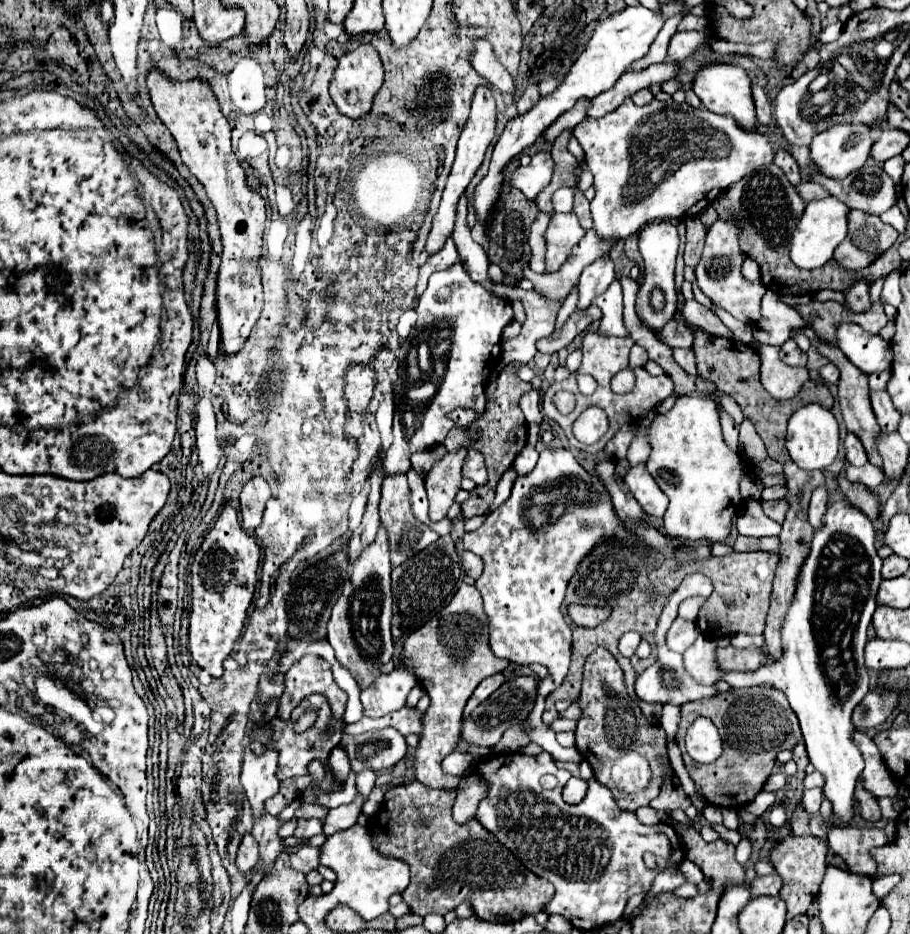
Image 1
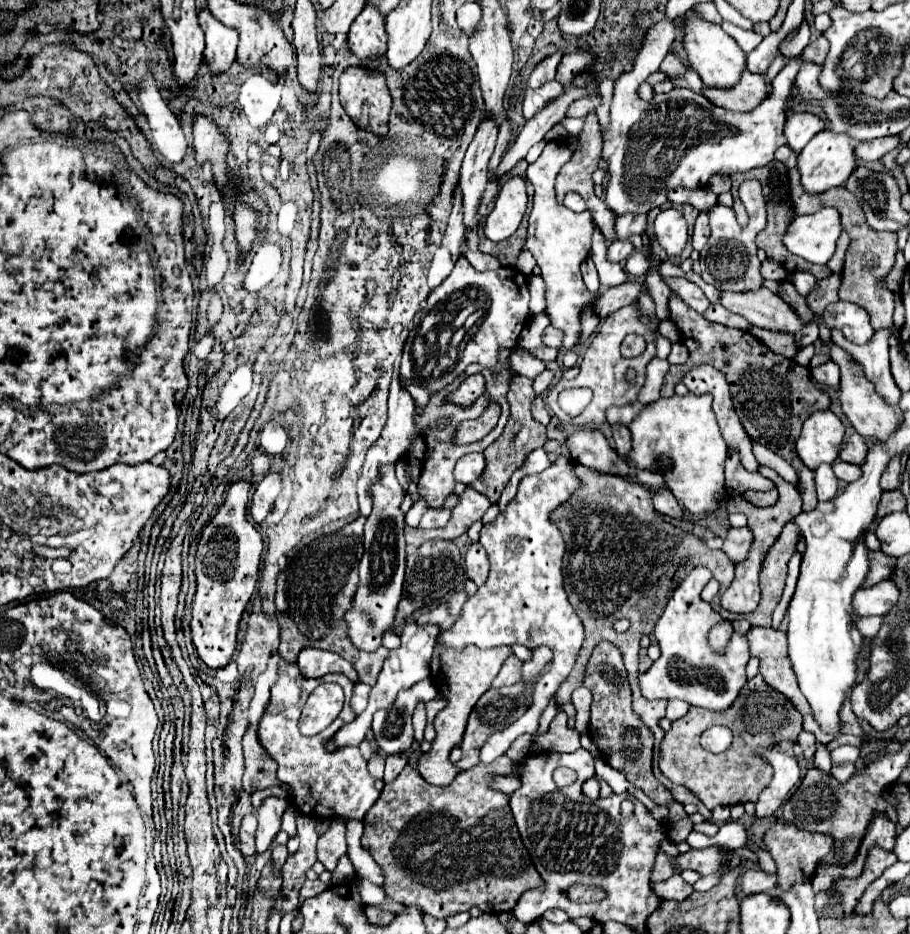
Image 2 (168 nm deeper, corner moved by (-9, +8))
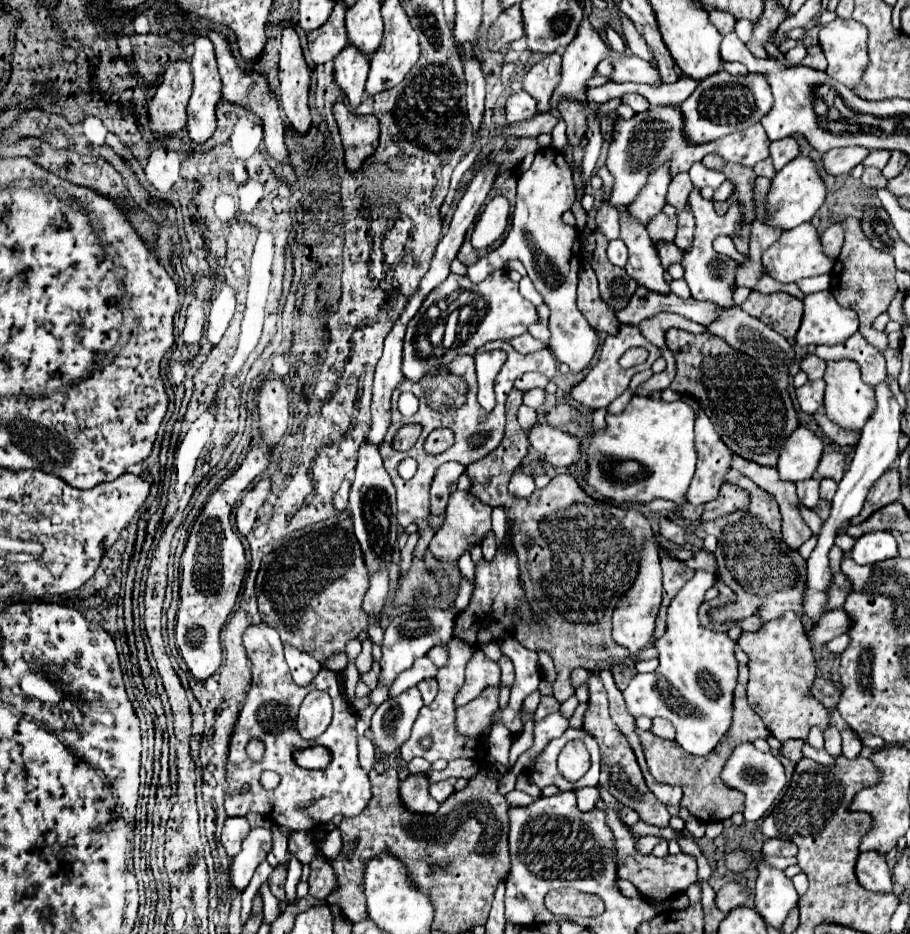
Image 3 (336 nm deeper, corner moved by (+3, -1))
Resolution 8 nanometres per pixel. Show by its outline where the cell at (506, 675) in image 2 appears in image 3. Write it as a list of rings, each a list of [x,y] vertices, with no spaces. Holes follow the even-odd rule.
[[[502,656],[502,658],[498,660],[498,664],[500,664],[500,668],[502,668],[502,684],[504,684],[504,686],[510,686],[512,680],[514,680],[514,666],[512,666],[512,660],[510,660],[508,656]]]

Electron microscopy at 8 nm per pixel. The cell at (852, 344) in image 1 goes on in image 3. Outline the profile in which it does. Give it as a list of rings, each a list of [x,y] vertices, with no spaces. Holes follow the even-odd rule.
[[[830,290],[804,296],[802,326],[796,336],[800,346],[836,344],[858,330],[856,312],[838,306]]]

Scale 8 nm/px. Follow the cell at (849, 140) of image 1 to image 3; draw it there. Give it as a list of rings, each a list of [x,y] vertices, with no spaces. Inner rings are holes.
[[[798,156],[796,160],[788,162],[774,178],[772,178],[772,188],[766,196],[766,216],[764,222],[766,226],[780,228],[780,230],[792,230],[804,222],[810,222],[812,216],[818,212],[818,208],[824,204],[826,198],[826,186],[820,180],[814,164],[806,156]]]

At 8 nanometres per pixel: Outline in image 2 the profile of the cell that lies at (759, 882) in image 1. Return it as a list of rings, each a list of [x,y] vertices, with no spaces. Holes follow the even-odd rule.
[[[748,869],[740,877],[740,887],[746,895],[754,895],[754,893],[774,895],[776,883],[778,883],[778,875],[770,875],[770,873],[760,871],[760,869]]]

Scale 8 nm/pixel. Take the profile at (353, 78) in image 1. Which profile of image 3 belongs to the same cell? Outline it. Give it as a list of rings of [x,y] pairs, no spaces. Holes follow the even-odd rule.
[[[336,102],[334,118],[342,136],[346,168],[356,172],[378,148],[378,120],[374,116],[354,116],[342,102]]]

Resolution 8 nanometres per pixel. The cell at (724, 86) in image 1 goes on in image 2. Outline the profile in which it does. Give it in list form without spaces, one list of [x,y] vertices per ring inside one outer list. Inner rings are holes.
[[[694,13],[686,15],[682,31],[684,31],[684,49],[688,53],[688,61],[692,69],[700,75],[704,85],[714,89],[732,89],[740,81],[742,71],[746,69],[746,53],[738,47],[738,43],[728,33],[724,33],[720,25],[702,21]]]

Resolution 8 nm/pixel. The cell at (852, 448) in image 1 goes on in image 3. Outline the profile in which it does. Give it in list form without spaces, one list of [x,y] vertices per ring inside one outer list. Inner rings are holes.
[[[840,452],[824,454],[820,458],[818,468],[816,468],[816,476],[818,478],[830,478],[834,482],[840,482],[842,476],[844,476],[844,454],[840,454]]]

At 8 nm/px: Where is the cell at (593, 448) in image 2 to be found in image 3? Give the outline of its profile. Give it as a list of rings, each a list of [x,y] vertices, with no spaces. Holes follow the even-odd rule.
[[[536,424],[528,430],[530,446],[542,454],[552,466],[566,468],[574,464],[580,450],[580,440],[550,424]]]

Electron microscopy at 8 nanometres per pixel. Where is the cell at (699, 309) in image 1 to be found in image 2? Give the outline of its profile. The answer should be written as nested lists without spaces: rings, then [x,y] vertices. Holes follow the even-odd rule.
[[[672,277],[672,279],[664,279],[664,281],[666,281],[668,287],[674,289],[674,291],[682,297],[682,301],[684,301],[686,305],[690,305],[694,311],[704,313],[704,311],[708,309],[710,301],[706,299],[706,295],[702,293],[702,289],[700,289],[696,283],[688,281],[688,279],[684,279],[684,277]]]

